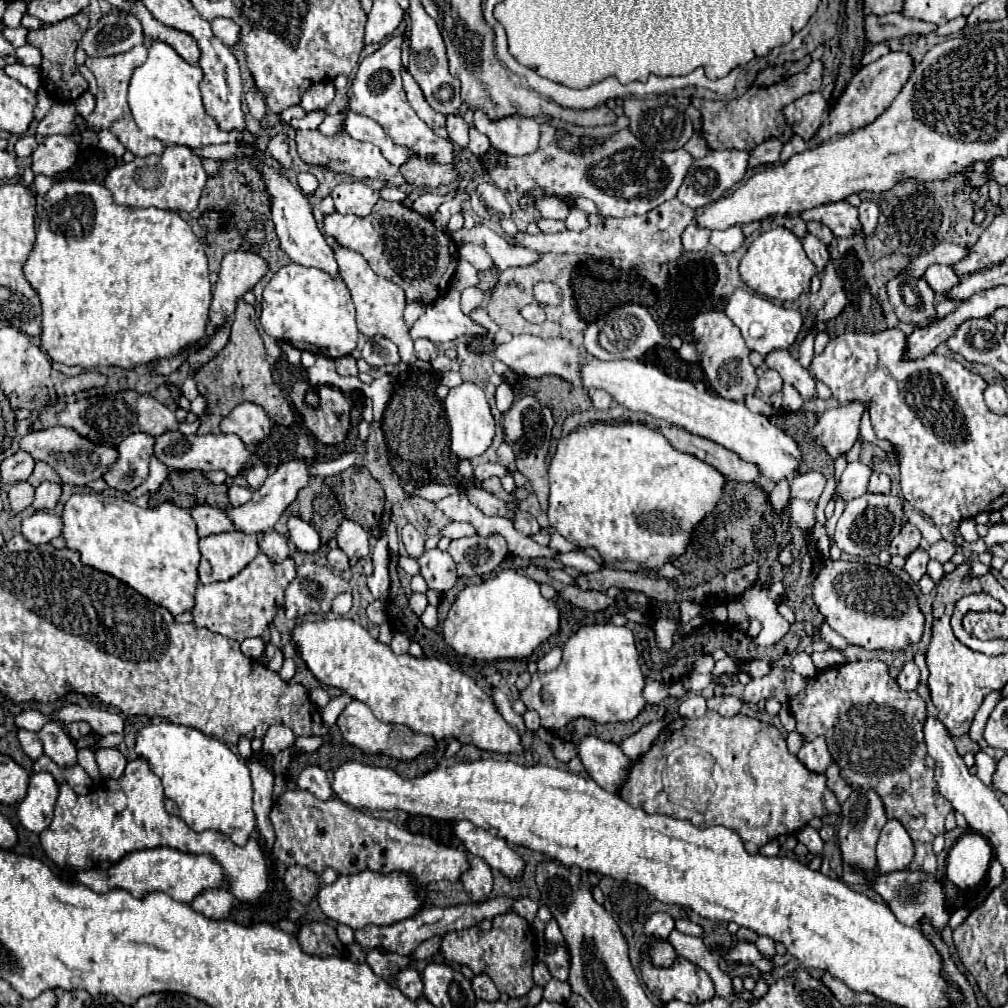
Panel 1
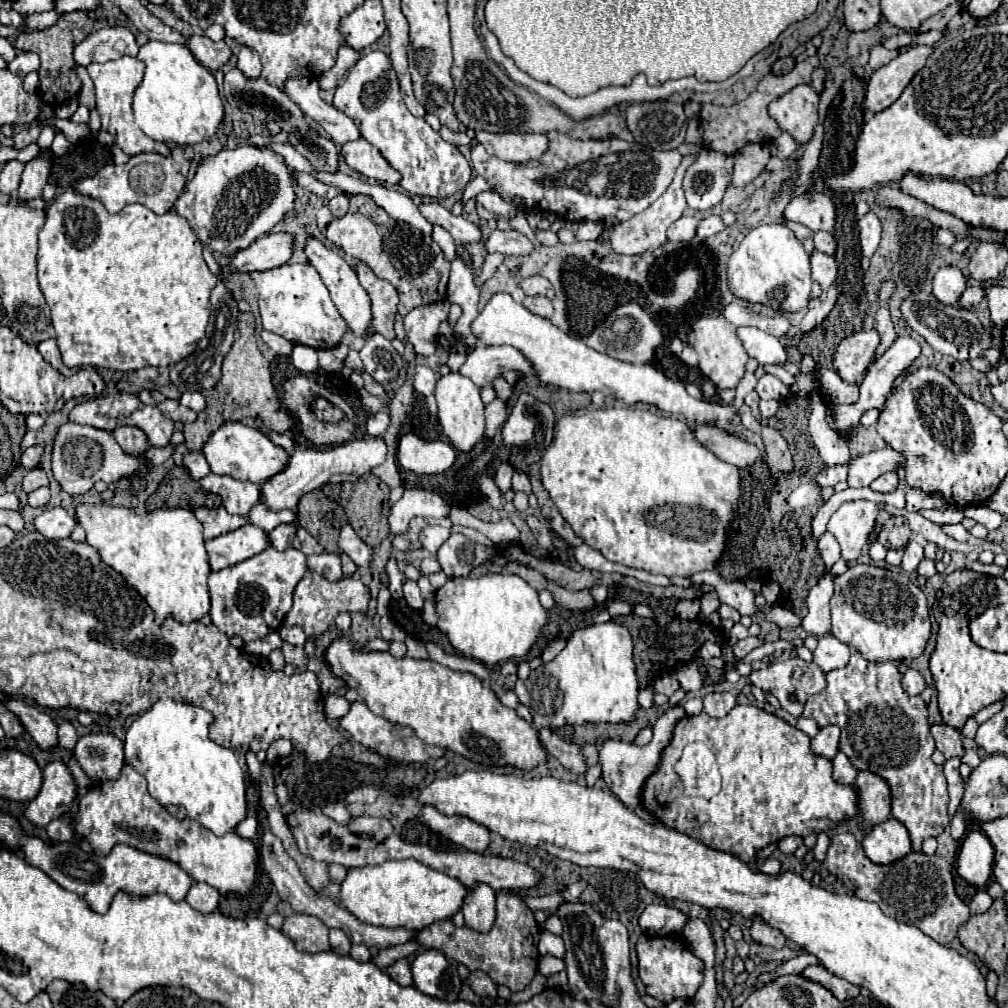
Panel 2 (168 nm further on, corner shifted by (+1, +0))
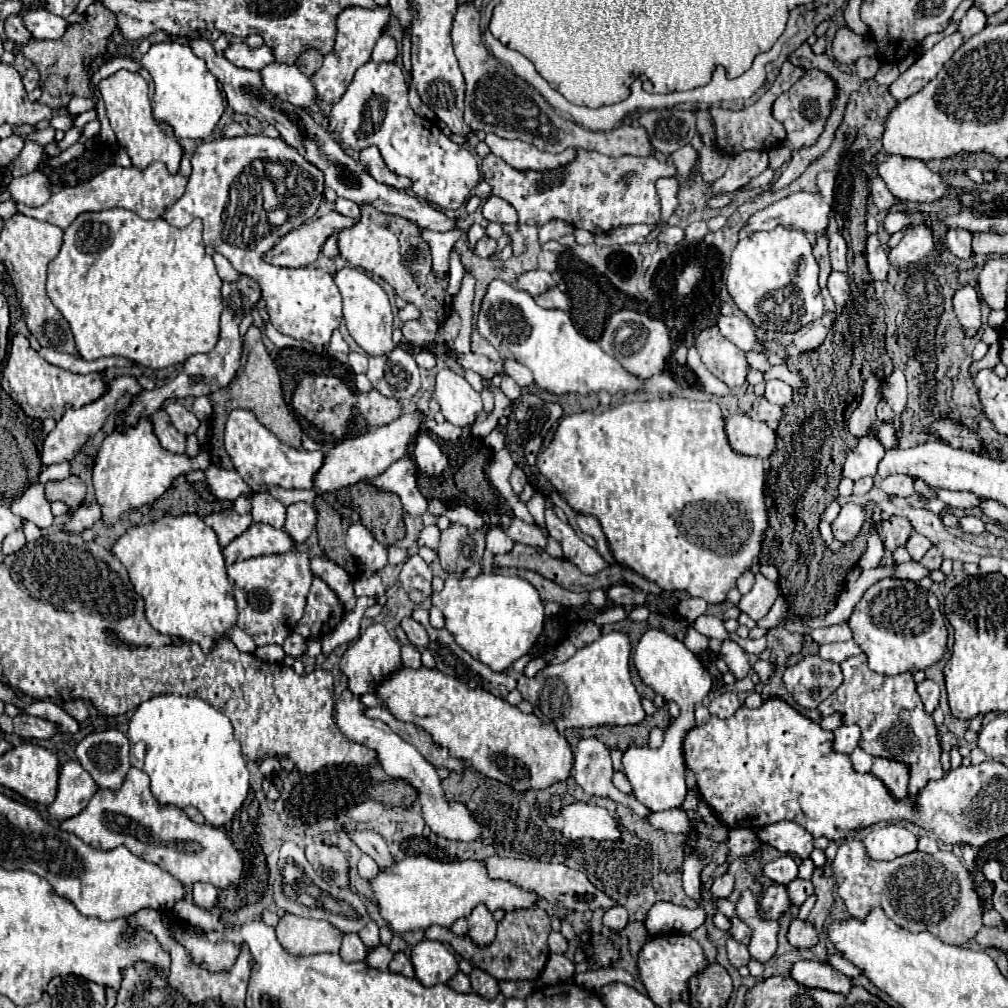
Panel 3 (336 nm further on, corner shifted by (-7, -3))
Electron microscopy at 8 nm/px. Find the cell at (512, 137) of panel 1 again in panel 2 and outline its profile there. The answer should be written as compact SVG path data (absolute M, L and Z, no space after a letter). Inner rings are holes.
M476 132L476 140L486 148L488 154L506 162L528 162L540 158L548 148L548 138L544 134L490 134Z

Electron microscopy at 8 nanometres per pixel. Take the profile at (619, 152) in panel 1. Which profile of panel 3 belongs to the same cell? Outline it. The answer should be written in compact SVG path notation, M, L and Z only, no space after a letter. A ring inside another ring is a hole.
M576 149L576 157L552 171L518 171L506 165L496 155L482 159L484 181L492 185L492 195L508 201L520 217L520 223L542 227L552 219L562 219L574 227L584 227L590 233L606 233L620 225L646 223L656 225L660 221L660 197L656 181L662 177L676 177L674 159L666 163L656 157L606 157L596 151ZM600 185L612 191L600 191Z

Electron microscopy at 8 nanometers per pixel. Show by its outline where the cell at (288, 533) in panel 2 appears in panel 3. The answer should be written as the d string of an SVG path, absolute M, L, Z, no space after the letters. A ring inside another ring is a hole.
M294 503L286 511L284 531L294 543L304 543L316 525L316 511L312 503Z

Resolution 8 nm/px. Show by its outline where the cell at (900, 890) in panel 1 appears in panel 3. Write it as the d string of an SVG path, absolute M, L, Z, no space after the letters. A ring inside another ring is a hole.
M848 839L838 847L832 869L834 869L834 883L838 889L838 895L844 899L848 913L858 919L862 919L862 915L866 915L870 907L882 907L886 915L900 927L906 927L908 931L914 931L914 933L928 931L948 945L964 945L964 941L972 939L982 927L982 909L980 909L978 895L974 891L974 881L970 873L964 869L964 865L950 851L938 851L934 855L914 851L914 853L896 857L894 861L874 861L866 855L866 847L862 841Z

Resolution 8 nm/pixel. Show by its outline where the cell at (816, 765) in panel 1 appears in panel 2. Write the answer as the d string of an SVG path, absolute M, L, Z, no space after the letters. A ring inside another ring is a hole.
M830 724L812 738L812 752L818 756L834 758L838 752L838 740L840 740L840 728Z

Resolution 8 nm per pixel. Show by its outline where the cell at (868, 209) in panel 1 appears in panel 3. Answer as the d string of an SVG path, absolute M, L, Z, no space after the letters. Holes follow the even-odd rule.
M872 233L866 243L866 259L868 259L868 269L874 279L886 279L888 275L888 257L878 241L878 233Z

